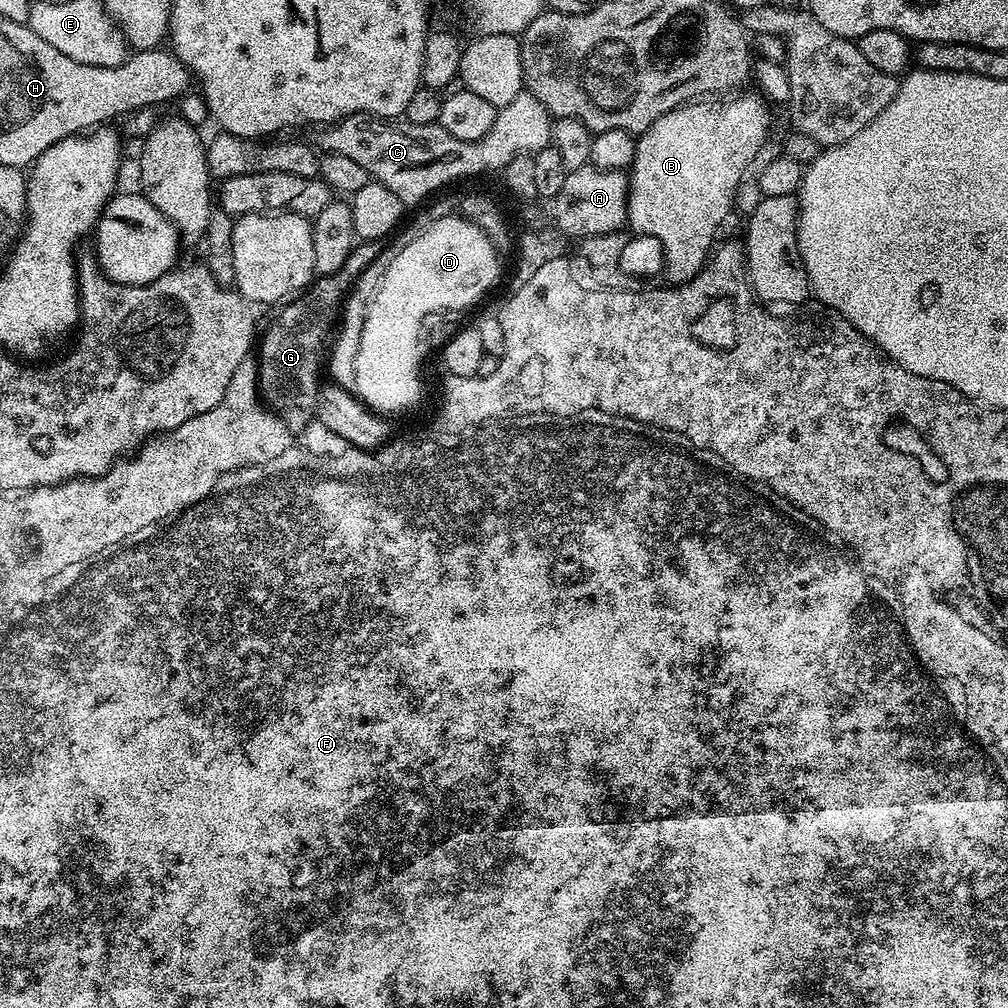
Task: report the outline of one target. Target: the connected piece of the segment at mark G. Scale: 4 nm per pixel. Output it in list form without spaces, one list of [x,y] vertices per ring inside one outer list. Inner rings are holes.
[[[379,240],[357,243],[350,258],[346,258],[346,262],[338,266],[334,274],[316,276],[303,292],[289,299],[279,309],[281,312],[273,318],[272,325],[265,332],[263,329],[258,340],[258,391],[261,401],[275,412],[289,429],[296,430],[303,424],[310,423],[312,419],[321,420],[329,428],[325,429],[331,435],[340,436],[354,446],[369,450],[383,448],[393,435],[391,426],[384,421],[387,419],[373,412],[353,393],[328,382],[320,384],[320,371],[325,371],[326,357],[329,355],[341,312],[344,311],[350,285],[371,266],[381,251],[382,244]]]

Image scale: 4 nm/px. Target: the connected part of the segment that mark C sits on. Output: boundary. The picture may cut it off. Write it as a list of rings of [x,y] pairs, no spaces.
[[[527,90],[518,94],[510,106],[499,109],[494,118],[494,126],[477,140],[459,140],[454,138],[445,128],[440,127],[439,123],[432,124],[412,124],[405,123],[405,128],[391,128],[387,119],[379,116],[370,116],[366,112],[359,112],[353,116],[347,116],[336,121],[335,124],[325,124],[317,127],[316,132],[310,137],[311,143],[315,145],[321,153],[333,152],[334,154],[343,154],[346,158],[358,162],[362,170],[366,170],[369,177],[375,183],[386,186],[398,194],[398,198],[406,206],[412,204],[423,205],[431,192],[436,192],[439,188],[444,188],[447,184],[452,184],[455,180],[460,180],[463,176],[480,176],[483,172],[499,173],[505,168],[515,156],[525,154],[535,154],[549,147],[552,142],[553,116],[534,98],[534,94]]]

